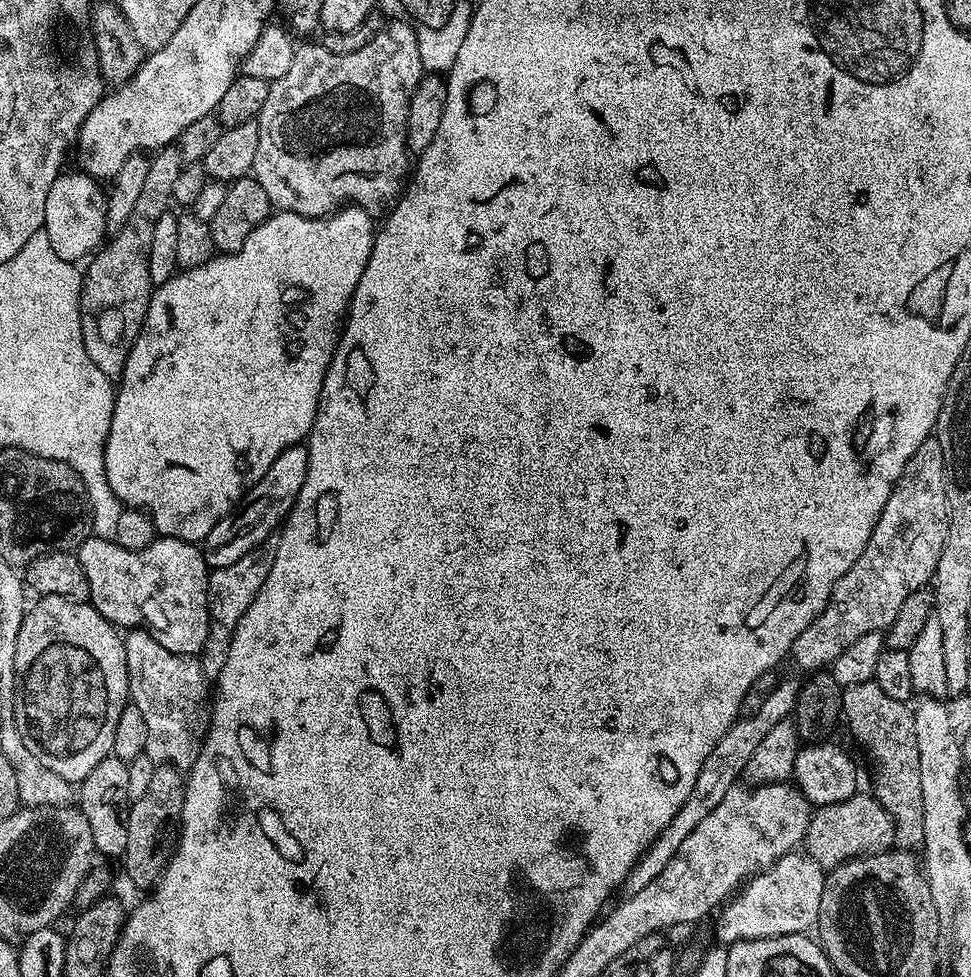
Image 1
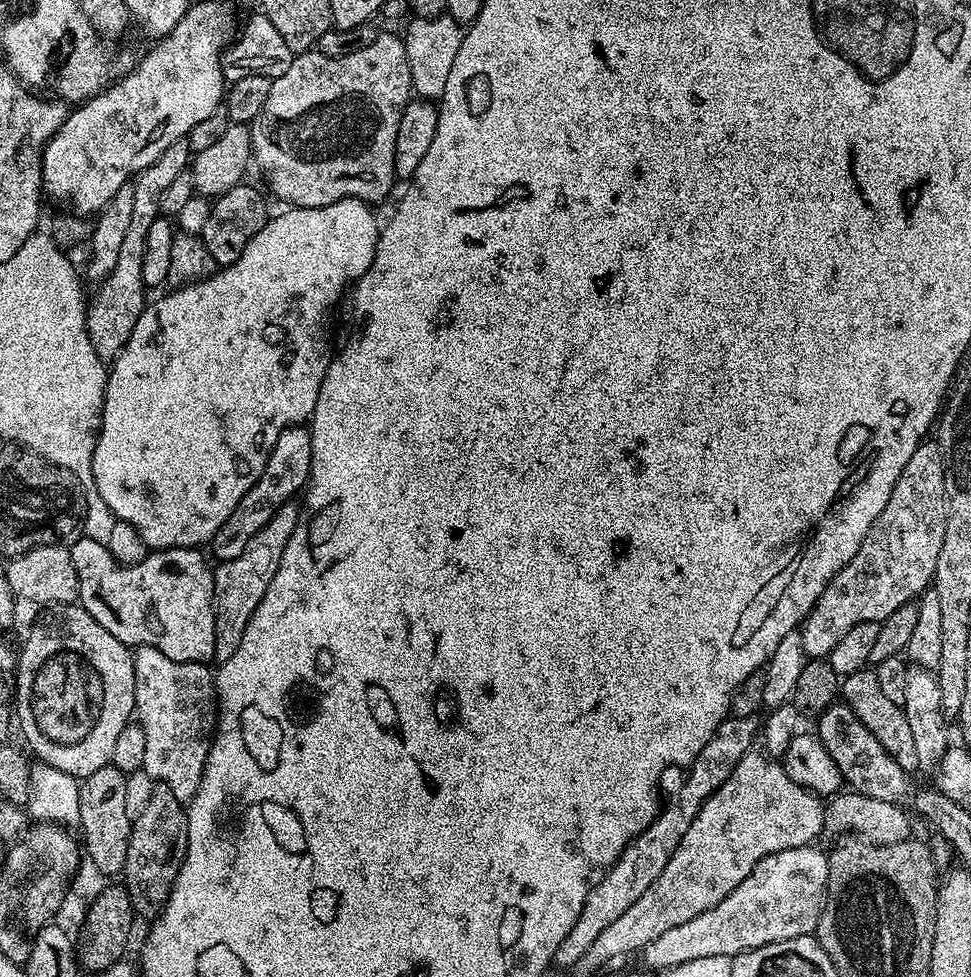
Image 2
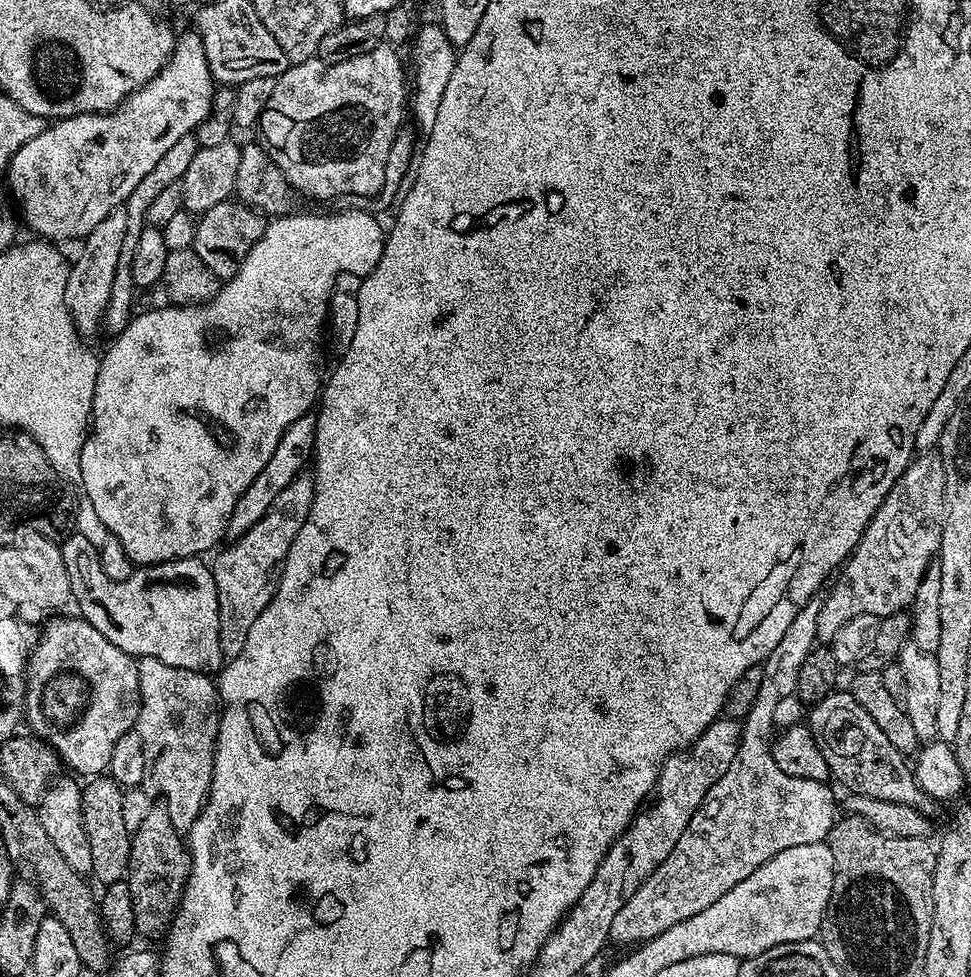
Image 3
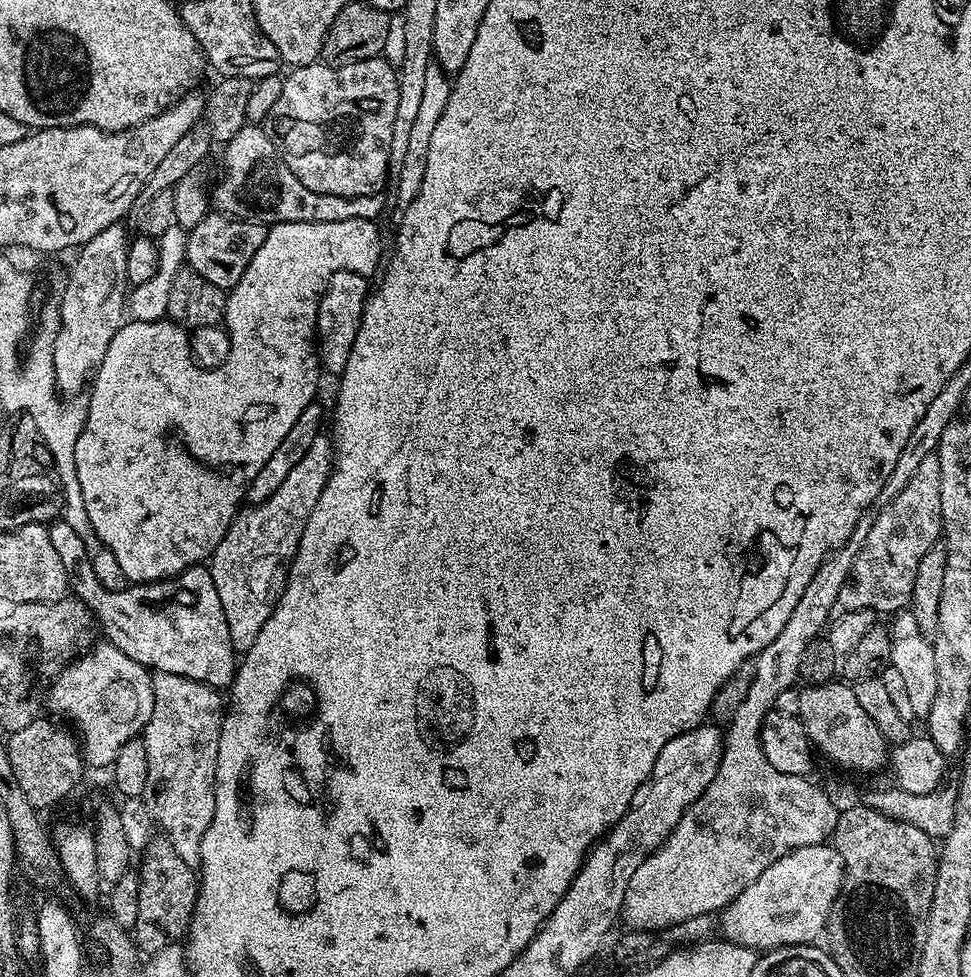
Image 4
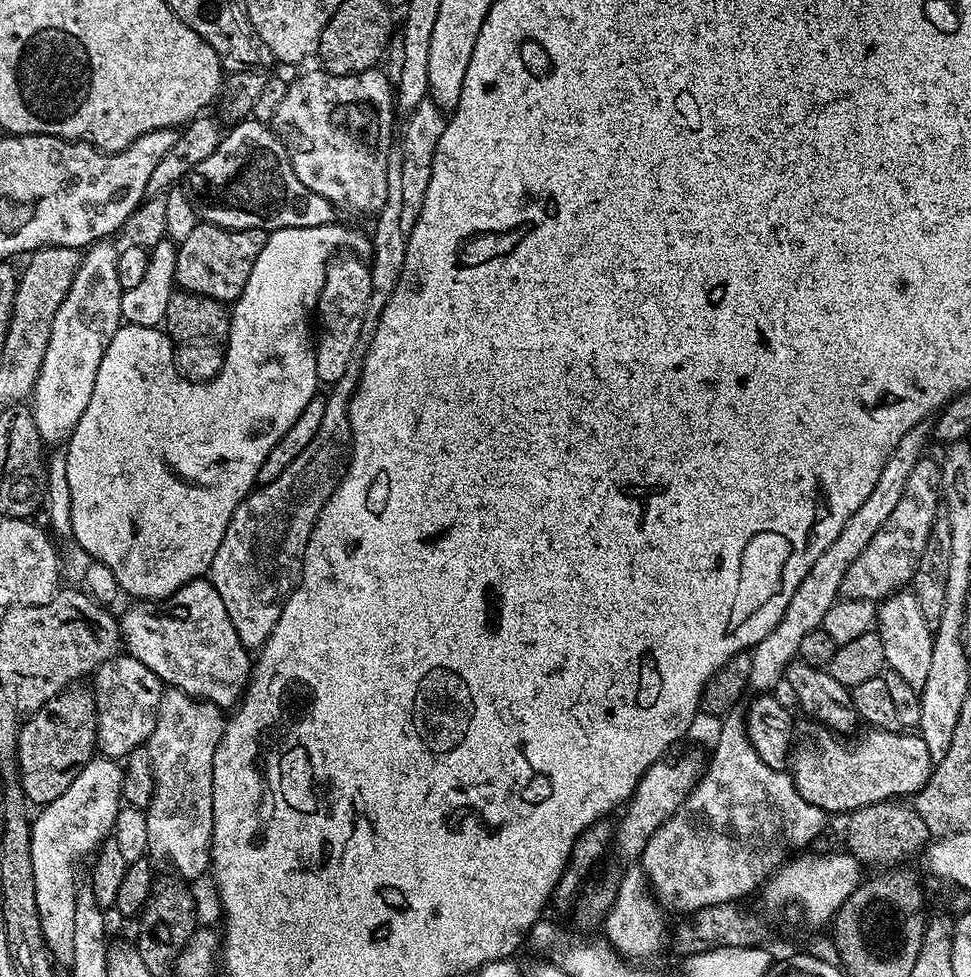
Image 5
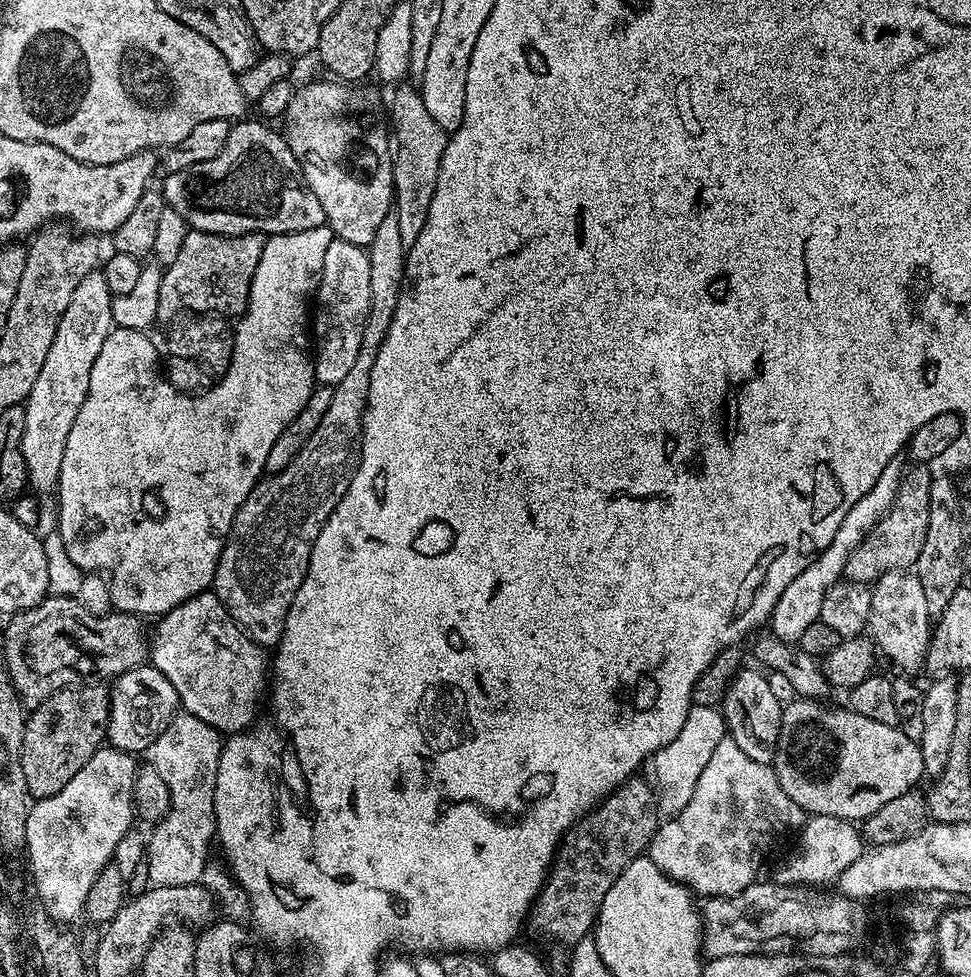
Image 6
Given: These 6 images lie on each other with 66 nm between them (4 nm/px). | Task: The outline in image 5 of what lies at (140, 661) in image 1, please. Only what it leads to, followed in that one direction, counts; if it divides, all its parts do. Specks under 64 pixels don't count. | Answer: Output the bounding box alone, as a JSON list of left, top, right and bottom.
[146,687,225,882]

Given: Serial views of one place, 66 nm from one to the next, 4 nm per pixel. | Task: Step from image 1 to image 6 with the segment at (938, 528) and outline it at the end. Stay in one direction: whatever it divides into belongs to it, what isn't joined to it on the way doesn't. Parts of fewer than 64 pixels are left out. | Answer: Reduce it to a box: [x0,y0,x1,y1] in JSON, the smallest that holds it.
[843,466,933,586]

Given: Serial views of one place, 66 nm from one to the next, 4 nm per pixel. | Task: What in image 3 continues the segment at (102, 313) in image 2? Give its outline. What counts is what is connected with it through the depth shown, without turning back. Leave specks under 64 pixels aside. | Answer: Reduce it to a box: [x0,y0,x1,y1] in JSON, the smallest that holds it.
[102,135,197,334]

